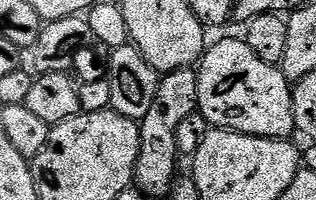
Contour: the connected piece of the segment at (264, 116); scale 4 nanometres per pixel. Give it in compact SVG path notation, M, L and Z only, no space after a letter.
M239 37L224 38L205 49L199 63L198 92L196 104L200 113L209 127L218 130L233 130L246 136L258 136L259 138L291 139L297 133L294 124L294 104L292 103L293 83L280 71L279 66L266 64L266 60L258 60L254 52Z

